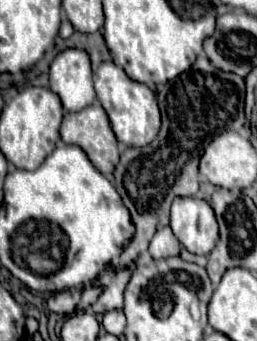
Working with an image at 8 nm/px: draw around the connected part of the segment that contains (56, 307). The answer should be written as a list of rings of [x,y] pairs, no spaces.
[[[67,289],[67,291],[61,291],[61,293],[49,295],[47,307],[53,313],[65,315],[65,313],[73,313],[75,311],[75,305],[79,303],[79,299],[81,299],[81,291],[79,289]]]

